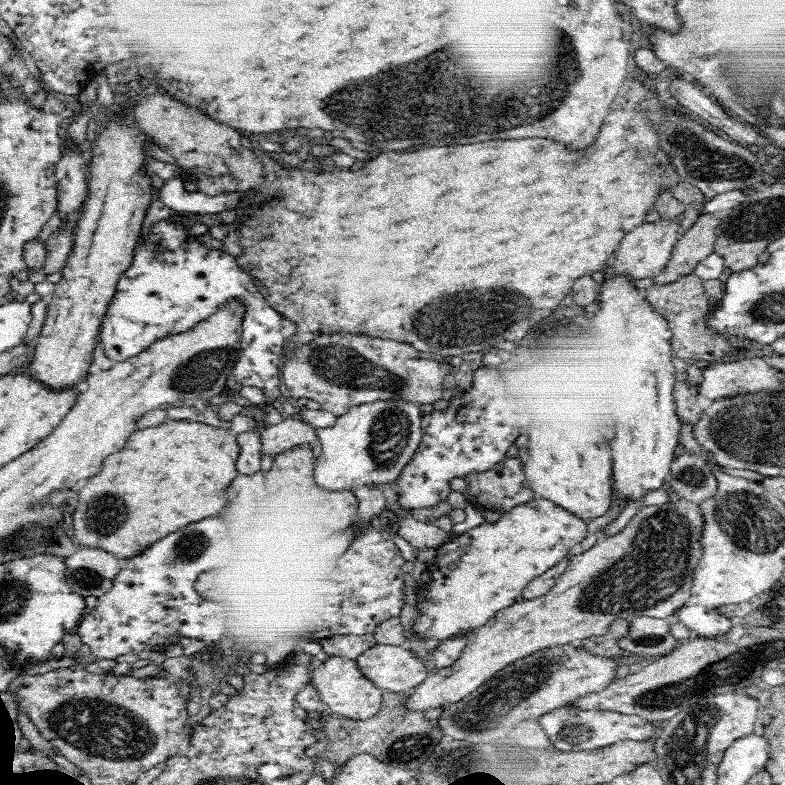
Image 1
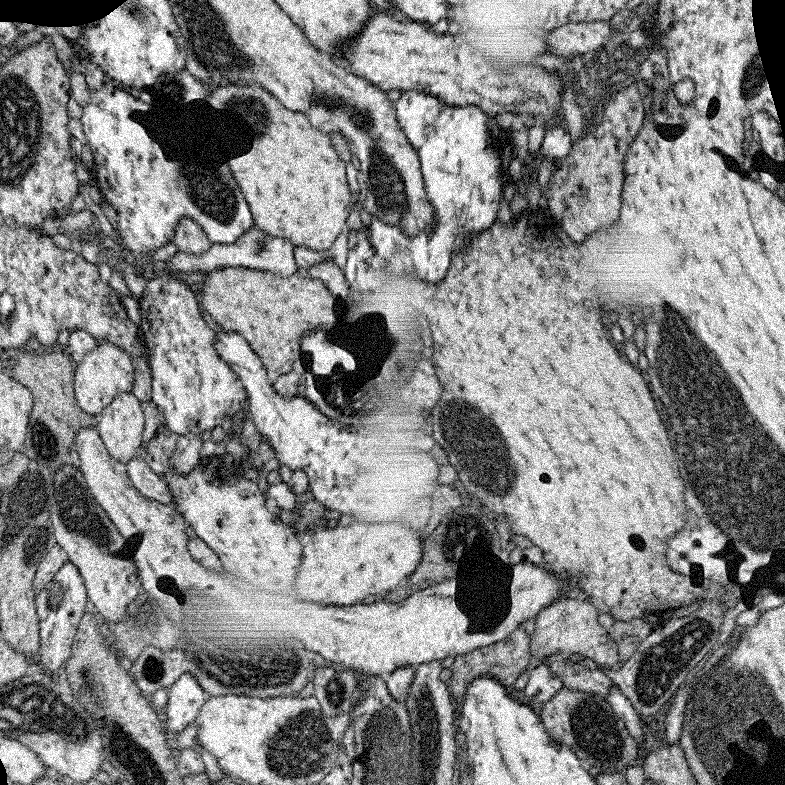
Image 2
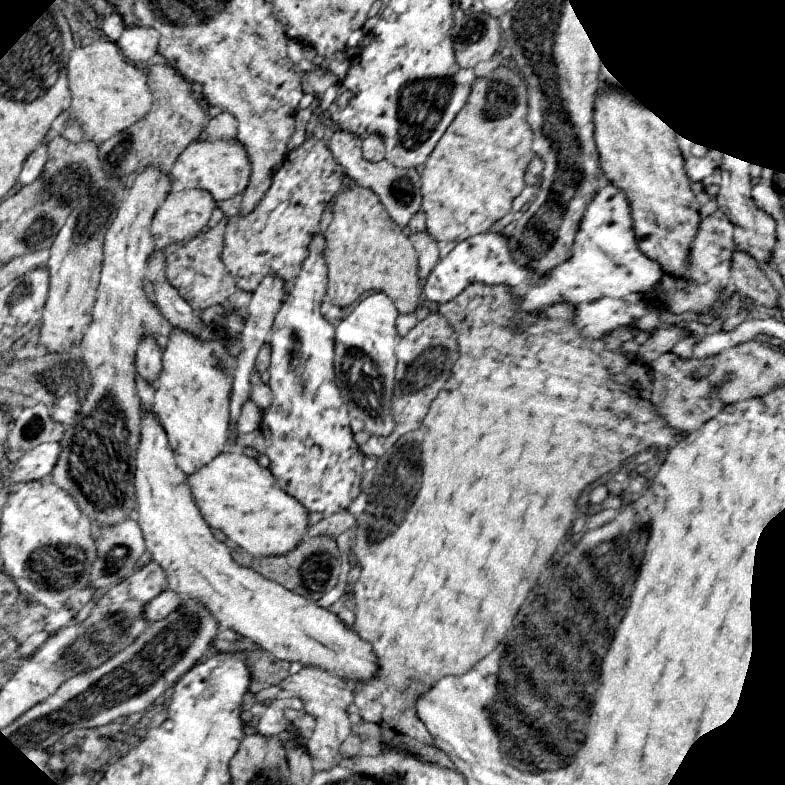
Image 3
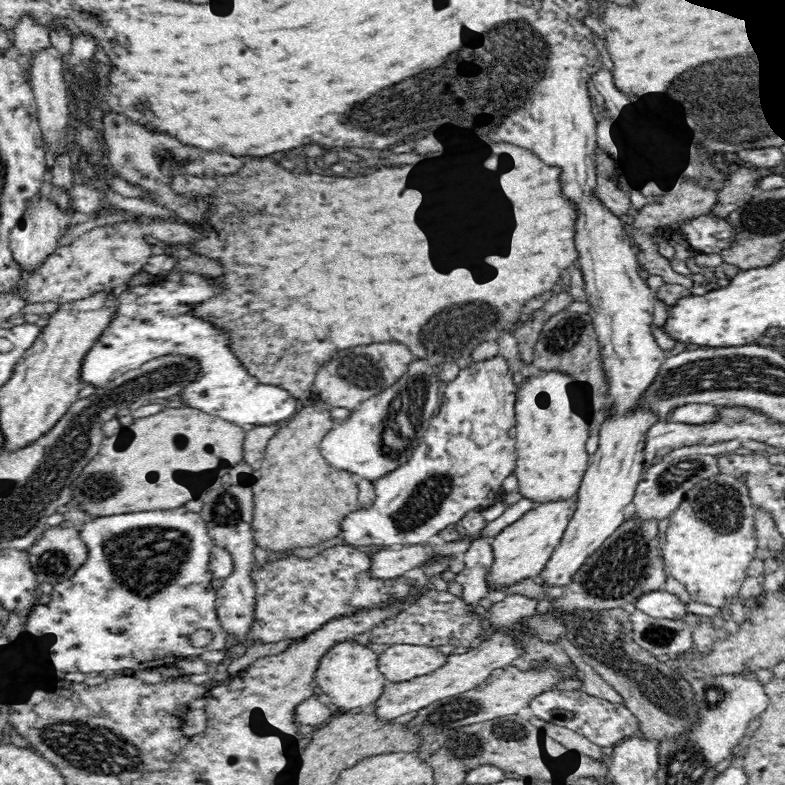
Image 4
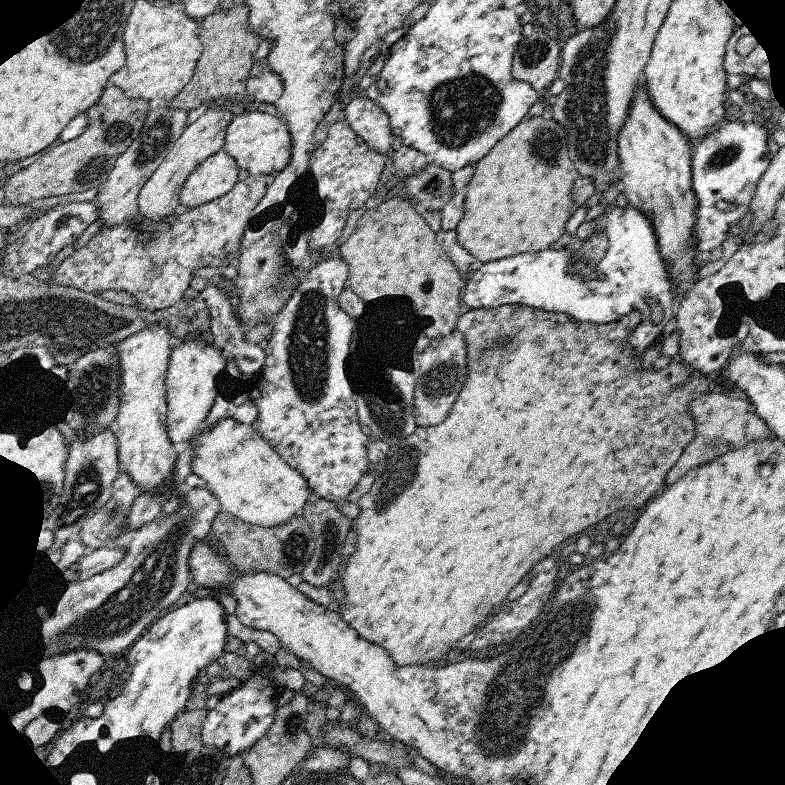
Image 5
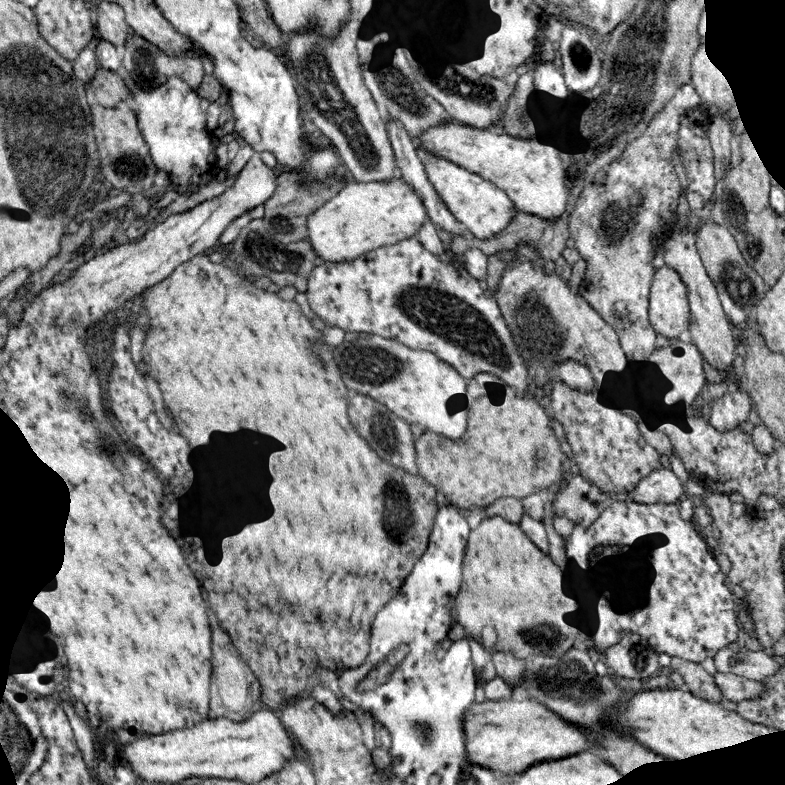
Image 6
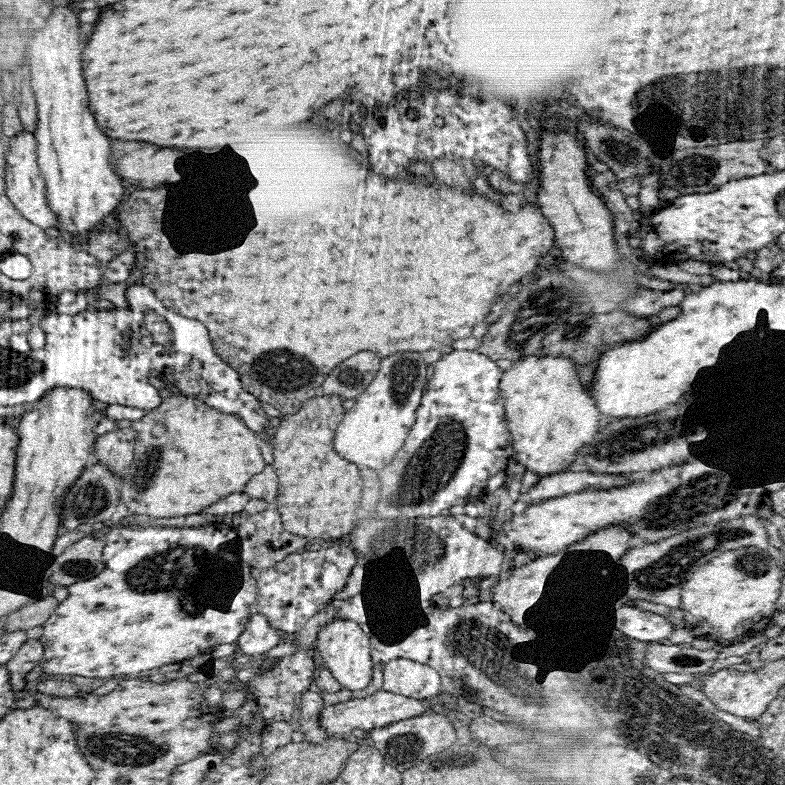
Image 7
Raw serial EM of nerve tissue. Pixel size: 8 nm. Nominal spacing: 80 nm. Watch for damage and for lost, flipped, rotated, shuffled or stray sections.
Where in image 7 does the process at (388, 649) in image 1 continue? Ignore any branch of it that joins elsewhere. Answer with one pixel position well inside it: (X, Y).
(408, 679)

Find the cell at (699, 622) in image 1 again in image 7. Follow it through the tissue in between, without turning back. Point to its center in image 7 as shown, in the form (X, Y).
(637, 623)

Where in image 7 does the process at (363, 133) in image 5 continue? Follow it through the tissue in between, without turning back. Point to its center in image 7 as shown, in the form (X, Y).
(261, 638)

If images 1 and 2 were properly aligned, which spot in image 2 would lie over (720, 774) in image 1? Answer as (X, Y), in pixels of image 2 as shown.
(9, 744)

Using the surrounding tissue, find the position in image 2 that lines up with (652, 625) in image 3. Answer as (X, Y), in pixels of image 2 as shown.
(751, 369)

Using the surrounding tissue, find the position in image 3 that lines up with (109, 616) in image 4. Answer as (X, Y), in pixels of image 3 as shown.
(408, 45)

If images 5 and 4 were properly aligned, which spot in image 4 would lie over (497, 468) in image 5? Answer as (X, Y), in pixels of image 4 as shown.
(375, 268)

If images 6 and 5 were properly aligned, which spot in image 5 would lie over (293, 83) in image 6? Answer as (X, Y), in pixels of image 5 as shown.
(152, 620)

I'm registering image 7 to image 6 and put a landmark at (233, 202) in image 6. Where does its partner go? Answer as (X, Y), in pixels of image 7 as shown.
(622, 278)

